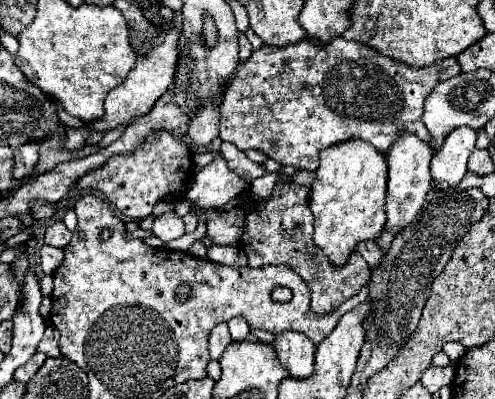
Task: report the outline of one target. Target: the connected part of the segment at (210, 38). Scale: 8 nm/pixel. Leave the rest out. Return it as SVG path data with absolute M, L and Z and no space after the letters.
M204 16L204 28L202 28L202 38L204 38L204 44L206 46L214 46L216 44L216 36L218 36L218 30L216 30L216 24L210 16Z

